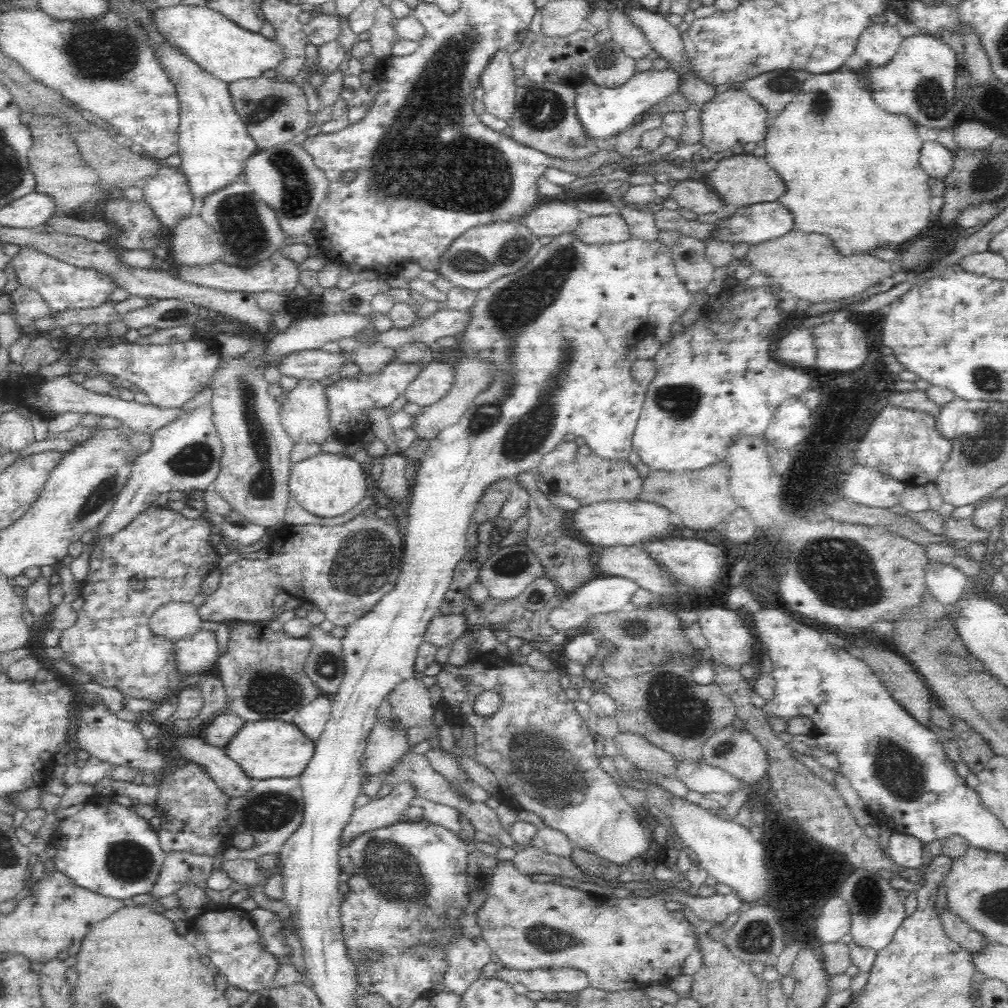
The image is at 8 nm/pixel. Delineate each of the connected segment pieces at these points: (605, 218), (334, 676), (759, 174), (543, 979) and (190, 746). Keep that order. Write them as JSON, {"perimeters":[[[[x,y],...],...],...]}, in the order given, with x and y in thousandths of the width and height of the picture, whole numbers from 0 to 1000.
{"perimeters":[[[[617,213],[577,214],[571,224],[570,234],[580,242],[595,242],[597,244],[627,237],[623,221]]],[[[310,620],[303,633],[310,638],[303,668],[319,688],[328,690],[334,687],[342,666],[338,634],[319,626],[316,620]]],[[[747,153],[726,154],[724,157],[714,159],[710,168],[700,173],[704,185],[718,201],[729,204],[731,207],[755,200],[772,199],[780,192],[780,182],[763,165],[759,156],[751,156]]],[[[496,958],[491,969],[507,977],[520,976],[526,984],[538,984],[538,986],[552,986],[552,984],[567,986],[584,979],[581,966],[568,960],[508,962]]],[[[199,729],[174,731],[172,737],[175,744],[186,755],[200,759],[222,788],[229,792],[240,792],[250,784],[249,772],[224,749],[222,743],[206,738]]]]}

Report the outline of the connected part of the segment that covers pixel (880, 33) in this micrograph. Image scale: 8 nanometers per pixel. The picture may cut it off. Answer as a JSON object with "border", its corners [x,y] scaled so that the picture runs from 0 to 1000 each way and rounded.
{"border":[[[864,23],[853,35],[848,52],[853,56],[855,64],[871,67],[887,58],[896,40],[889,26]]]}

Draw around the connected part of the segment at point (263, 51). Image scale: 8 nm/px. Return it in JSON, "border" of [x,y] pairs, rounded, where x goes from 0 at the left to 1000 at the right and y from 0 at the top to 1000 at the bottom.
{"border":[[[176,4],[169,8],[155,6],[153,23],[157,31],[187,55],[200,69],[212,74],[227,84],[242,77],[256,77],[264,69],[270,69],[284,58],[282,49],[274,41],[265,39],[258,33],[248,32],[224,18],[214,10],[204,6],[185,6]]]}

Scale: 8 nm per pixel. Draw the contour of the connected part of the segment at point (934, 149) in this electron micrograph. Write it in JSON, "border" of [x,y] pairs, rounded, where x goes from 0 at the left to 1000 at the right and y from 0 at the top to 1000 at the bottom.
{"border":[[[916,141],[913,164],[923,178],[938,178],[946,166],[944,151],[932,142]]]}

